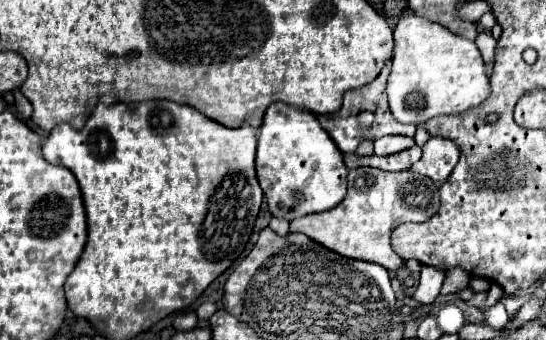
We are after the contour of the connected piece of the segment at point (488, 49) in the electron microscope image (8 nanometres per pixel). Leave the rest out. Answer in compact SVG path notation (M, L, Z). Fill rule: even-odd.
M481 32L481 34L477 36L475 44L477 44L477 48L481 50L481 56L483 56L485 64L491 64L491 62L495 60L495 46L497 46L497 40L495 40L493 36Z

